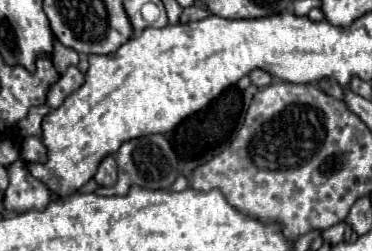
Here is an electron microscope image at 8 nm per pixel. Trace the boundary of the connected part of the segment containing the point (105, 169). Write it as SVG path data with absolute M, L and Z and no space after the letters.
M108 155L108 157L100 163L100 167L98 167L96 175L94 175L94 181L96 181L98 185L102 185L102 187L114 187L116 179L118 179L118 167L116 167L114 157Z

